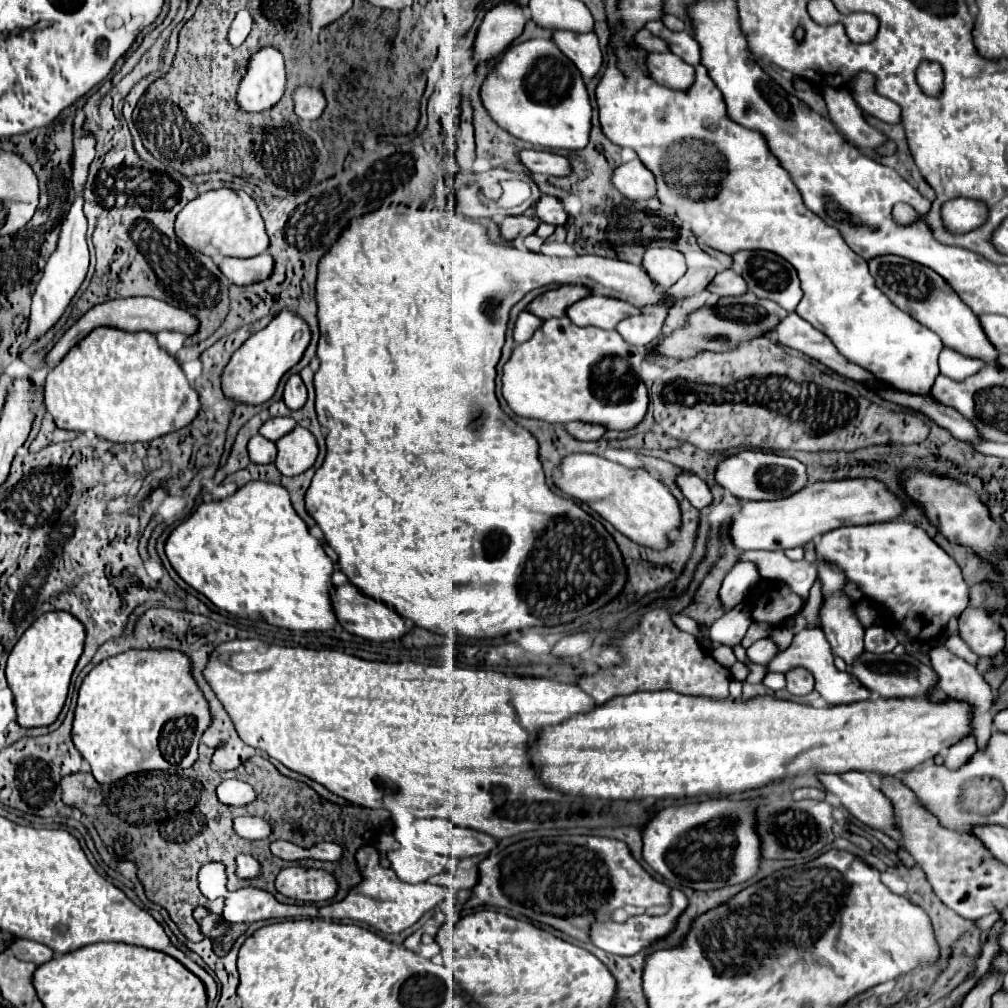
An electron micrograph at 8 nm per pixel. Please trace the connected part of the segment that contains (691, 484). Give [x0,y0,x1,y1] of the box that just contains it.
[676,471,712,509]

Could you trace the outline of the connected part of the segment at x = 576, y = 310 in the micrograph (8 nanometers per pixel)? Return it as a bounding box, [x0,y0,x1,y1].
[568,295,640,329]

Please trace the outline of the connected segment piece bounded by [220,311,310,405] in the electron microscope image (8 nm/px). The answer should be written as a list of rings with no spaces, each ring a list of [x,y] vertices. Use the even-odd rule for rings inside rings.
[[[282,311],[262,331],[254,333],[240,349],[236,349],[236,353],[220,375],[222,393],[226,395],[226,399],[244,405],[260,405],[268,401],[276,393],[282,375],[302,359],[302,353],[306,351],[308,343],[308,325],[296,313]]]

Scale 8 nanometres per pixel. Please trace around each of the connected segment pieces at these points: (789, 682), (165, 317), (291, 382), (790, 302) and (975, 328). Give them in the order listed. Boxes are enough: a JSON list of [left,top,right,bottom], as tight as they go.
[[786,669,814,695],[44,297,198,367],[284,375,306,409],[732,251,802,311],[868,255,998,361]]

